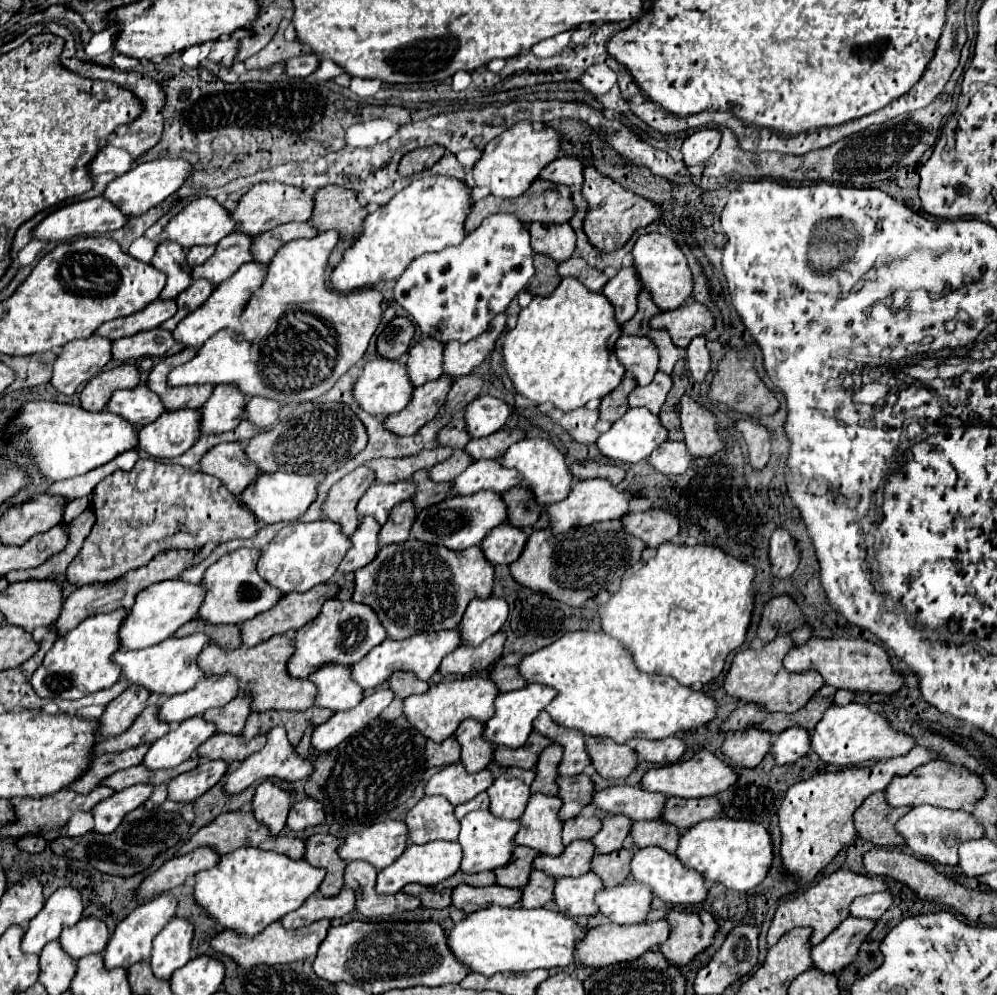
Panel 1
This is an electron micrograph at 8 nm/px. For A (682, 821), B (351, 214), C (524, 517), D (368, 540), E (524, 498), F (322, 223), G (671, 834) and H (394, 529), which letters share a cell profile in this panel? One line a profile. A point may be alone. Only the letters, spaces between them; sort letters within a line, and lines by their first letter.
A
B F
C E
D
G
H

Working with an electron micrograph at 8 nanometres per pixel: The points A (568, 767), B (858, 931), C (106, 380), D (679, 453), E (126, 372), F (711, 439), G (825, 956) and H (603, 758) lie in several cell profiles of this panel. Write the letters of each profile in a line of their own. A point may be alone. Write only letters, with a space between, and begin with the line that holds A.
A
B G
C E
D
F
H

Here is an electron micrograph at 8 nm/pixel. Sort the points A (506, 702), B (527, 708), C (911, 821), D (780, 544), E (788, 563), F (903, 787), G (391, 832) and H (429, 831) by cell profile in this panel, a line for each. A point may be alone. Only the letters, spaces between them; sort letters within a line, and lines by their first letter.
A B
C
D E
F
G
H

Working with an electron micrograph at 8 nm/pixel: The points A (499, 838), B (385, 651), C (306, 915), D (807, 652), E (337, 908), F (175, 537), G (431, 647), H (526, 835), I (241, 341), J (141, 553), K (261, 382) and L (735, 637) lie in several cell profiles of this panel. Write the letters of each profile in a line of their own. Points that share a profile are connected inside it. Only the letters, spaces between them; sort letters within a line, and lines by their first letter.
A
B G
C E
D
F J
H
I K
L

